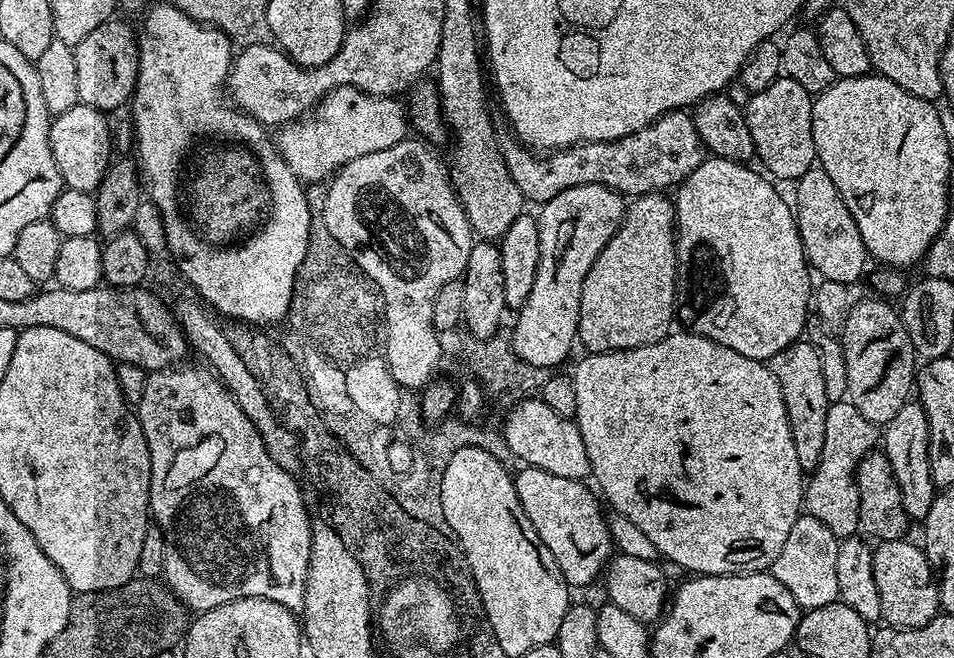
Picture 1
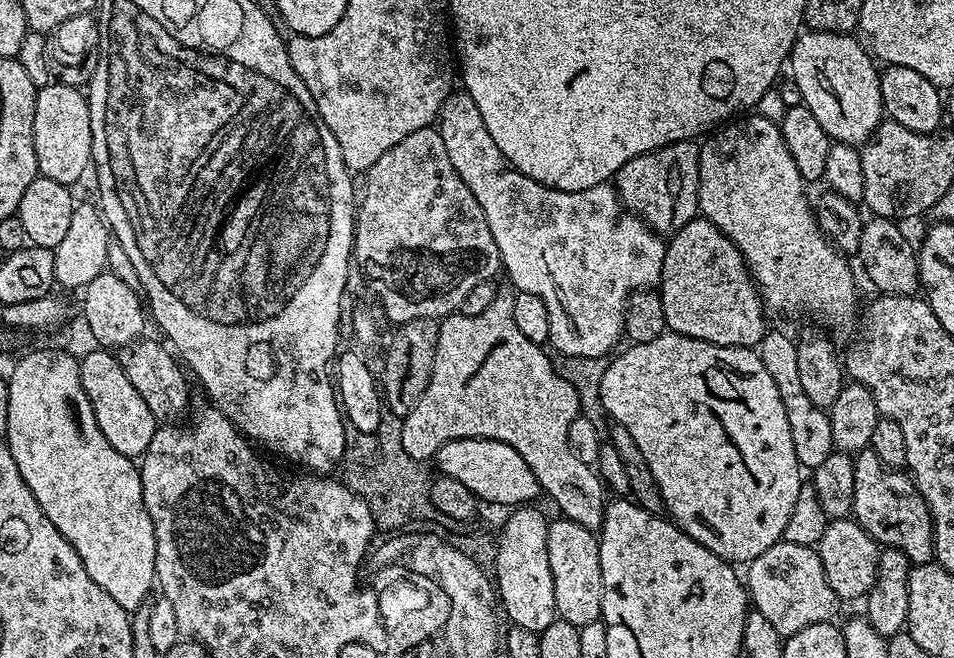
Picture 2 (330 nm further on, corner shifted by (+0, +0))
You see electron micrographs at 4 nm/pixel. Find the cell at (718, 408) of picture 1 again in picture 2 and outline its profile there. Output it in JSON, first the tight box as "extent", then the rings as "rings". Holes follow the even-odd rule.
{"extent":[602,330,802,566],"rings":[[[666,330],[658,338],[632,344],[621,356],[615,356],[602,375],[602,406],[615,423],[630,430],[642,450],[672,523],[694,542],[736,566],[747,565],[779,544],[786,522],[794,514],[794,502],[798,502],[802,469],[790,439],[786,406],[782,406],[774,378],[762,366],[759,351],[718,346]]]}

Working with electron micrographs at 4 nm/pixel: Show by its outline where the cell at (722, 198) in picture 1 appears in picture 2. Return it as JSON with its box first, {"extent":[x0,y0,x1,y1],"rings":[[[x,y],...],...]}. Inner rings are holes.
{"extent":[658,218,766,349],"rings":[[[697,218],[671,233],[664,249],[662,274],[658,285],[665,325],[671,331],[698,338],[702,342],[714,342],[718,346],[755,349],[762,342],[766,331],[766,309],[760,298],[760,290],[748,271],[748,264],[730,238],[720,233],[709,220]]]}

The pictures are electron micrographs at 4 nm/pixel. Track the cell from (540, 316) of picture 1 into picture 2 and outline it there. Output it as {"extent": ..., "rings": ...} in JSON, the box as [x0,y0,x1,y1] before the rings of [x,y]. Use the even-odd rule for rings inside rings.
{"extent":[614,140,700,234],"rings":[[[679,140],[653,152],[630,158],[617,170],[614,177],[616,195],[628,211],[640,217],[654,232],[671,234],[677,228],[686,226],[686,222],[697,219],[700,210],[700,144],[690,140]]]}

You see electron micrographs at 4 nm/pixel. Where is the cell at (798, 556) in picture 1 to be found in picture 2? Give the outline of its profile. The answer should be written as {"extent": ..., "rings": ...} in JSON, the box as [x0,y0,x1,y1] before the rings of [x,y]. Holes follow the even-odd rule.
{"extent":[746,539,838,636],"rings":[[[781,539],[766,554],[758,554],[758,558],[751,560],[746,571],[751,607],[762,613],[780,636],[793,636],[798,630],[806,630],[806,626],[814,626],[814,622],[835,617],[838,598],[830,590],[830,582],[826,582],[826,570],[822,570],[822,558],[815,547],[798,546]]]}

